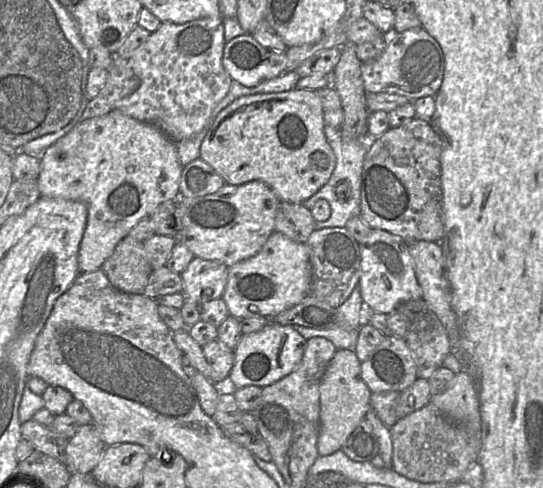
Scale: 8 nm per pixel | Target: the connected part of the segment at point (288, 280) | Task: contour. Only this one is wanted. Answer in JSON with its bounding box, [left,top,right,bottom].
[222,232,311,319]

